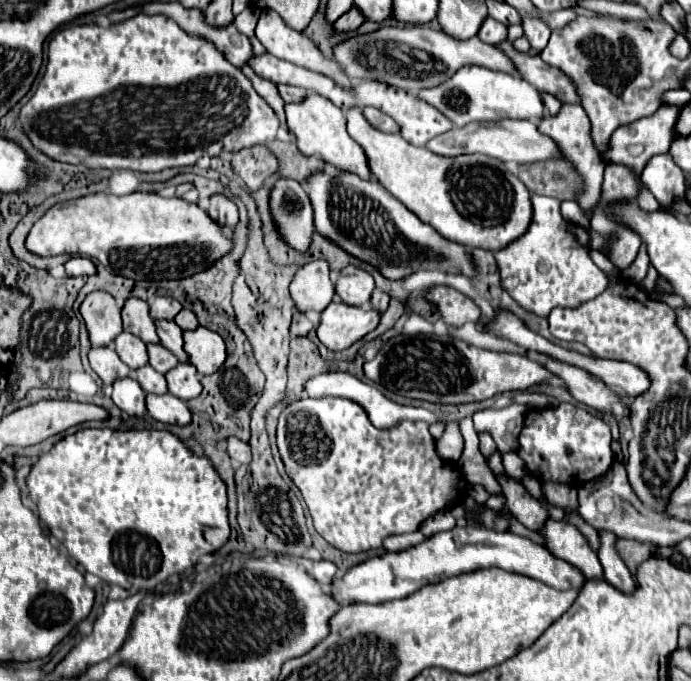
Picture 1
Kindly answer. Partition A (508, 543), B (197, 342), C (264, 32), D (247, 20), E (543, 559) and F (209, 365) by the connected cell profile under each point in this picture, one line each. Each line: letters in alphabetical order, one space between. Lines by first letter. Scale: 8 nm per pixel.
A E
B F
C
D

